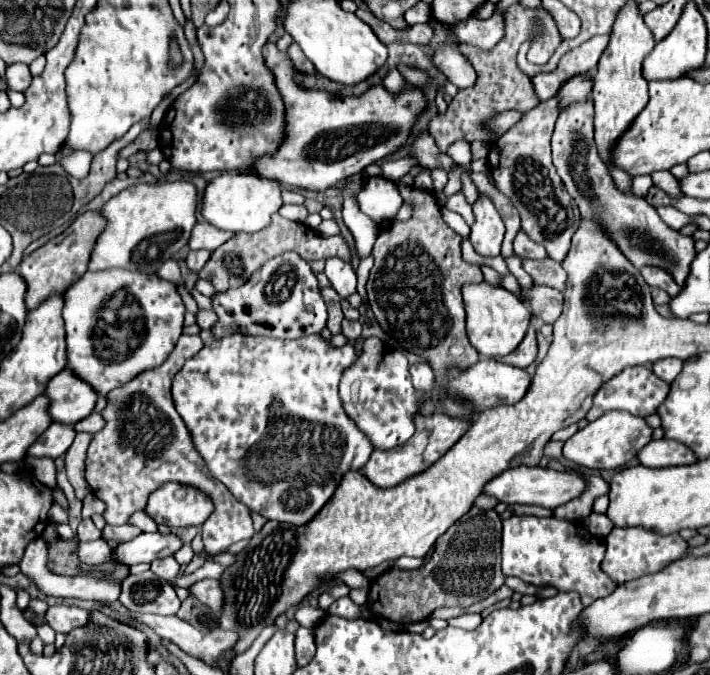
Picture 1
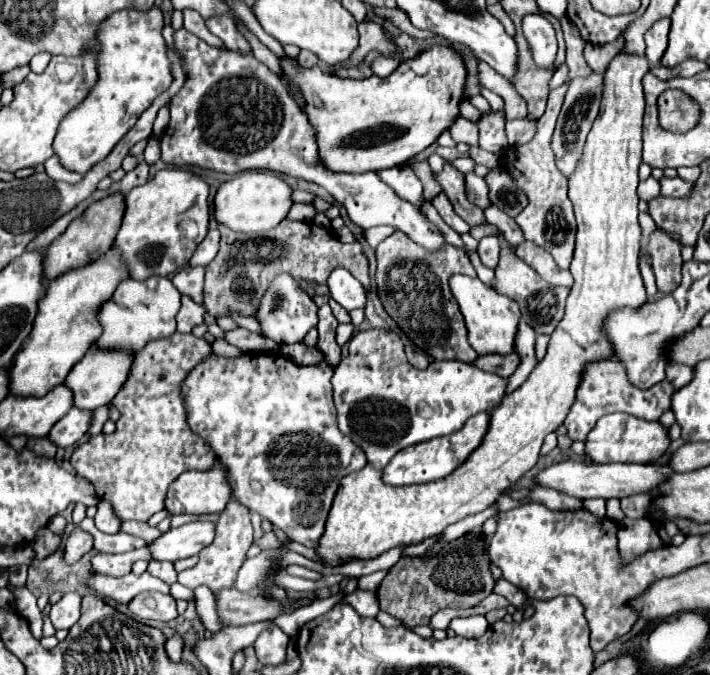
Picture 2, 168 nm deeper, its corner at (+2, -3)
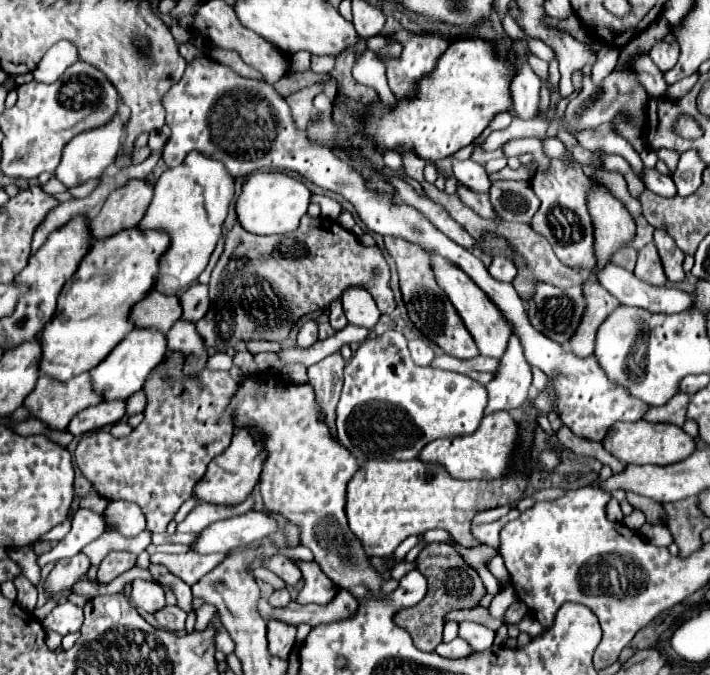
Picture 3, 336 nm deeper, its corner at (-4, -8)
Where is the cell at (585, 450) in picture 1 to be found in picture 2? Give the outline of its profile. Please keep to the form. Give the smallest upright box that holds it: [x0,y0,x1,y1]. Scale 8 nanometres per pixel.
[585,414,671,464]

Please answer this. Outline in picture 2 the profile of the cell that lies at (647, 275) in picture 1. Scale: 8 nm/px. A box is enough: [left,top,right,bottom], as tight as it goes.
[643,230,681,294]

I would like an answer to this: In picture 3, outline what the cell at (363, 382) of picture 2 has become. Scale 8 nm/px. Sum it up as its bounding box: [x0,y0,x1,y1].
[337,331,487,463]

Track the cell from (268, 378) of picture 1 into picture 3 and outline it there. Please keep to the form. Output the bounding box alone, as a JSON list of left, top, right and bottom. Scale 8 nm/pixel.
[233,377,385,603]

